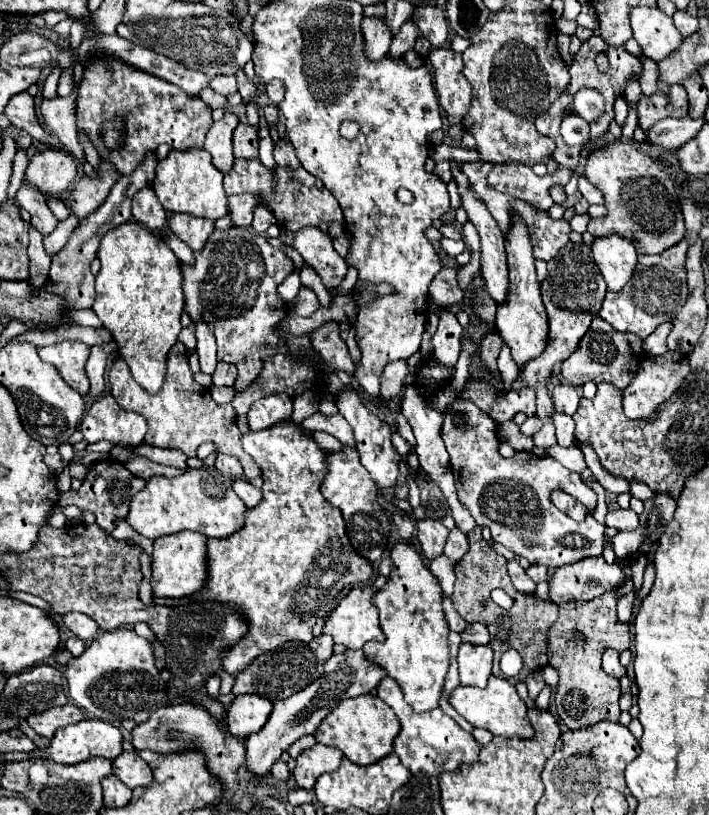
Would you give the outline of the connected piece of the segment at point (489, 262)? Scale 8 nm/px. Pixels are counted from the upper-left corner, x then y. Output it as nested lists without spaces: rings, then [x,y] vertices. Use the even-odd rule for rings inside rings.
[[[450,158],[450,170],[452,170],[452,178],[458,184],[458,192],[460,192],[460,202],[462,208],[468,214],[468,220],[476,226],[478,236],[480,236],[480,274],[486,282],[486,290],[488,294],[500,304],[502,300],[506,300],[506,292],[508,292],[508,266],[506,266],[506,252],[504,252],[504,236],[502,230],[498,230],[498,222],[490,216],[486,204],[482,204],[482,200],[478,200],[478,196],[474,196],[474,192],[470,192],[470,180],[466,180],[466,174],[462,172],[460,164]]]

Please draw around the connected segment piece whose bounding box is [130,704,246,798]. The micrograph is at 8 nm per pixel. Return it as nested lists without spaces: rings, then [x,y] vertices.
[[[196,704],[162,706],[156,712],[152,712],[146,722],[138,724],[130,734],[132,734],[132,744],[138,752],[140,750],[152,750],[152,752],[168,754],[168,752],[180,752],[184,748],[196,748],[196,750],[204,752],[210,772],[214,772],[214,776],[218,776],[222,780],[222,784],[226,786],[224,798],[230,798],[234,794],[236,770],[244,762],[246,748],[240,740],[236,740],[230,734],[228,728],[220,728],[218,722],[202,706],[196,706]]]

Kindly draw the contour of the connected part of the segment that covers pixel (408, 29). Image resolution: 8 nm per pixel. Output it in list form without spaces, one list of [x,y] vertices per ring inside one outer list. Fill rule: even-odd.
[[[406,20],[406,24],[402,24],[402,28],[396,32],[388,56],[402,56],[404,52],[412,50],[416,36],[418,36],[418,28],[414,28],[414,20]]]

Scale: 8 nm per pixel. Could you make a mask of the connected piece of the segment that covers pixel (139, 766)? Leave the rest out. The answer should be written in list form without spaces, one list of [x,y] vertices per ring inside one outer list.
[[[122,752],[114,762],[116,776],[128,786],[148,786],[152,782],[152,772],[148,764],[138,756],[138,752]]]

